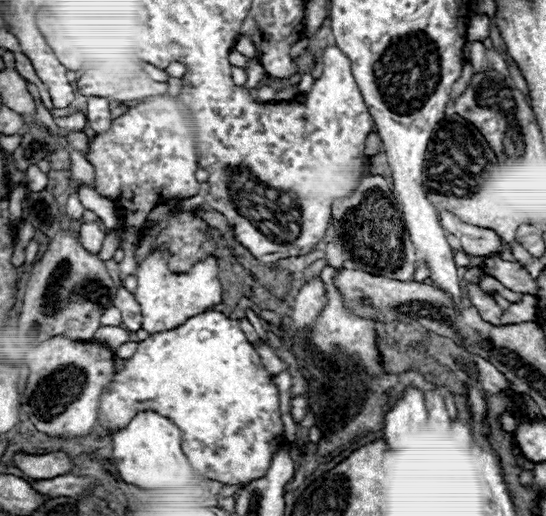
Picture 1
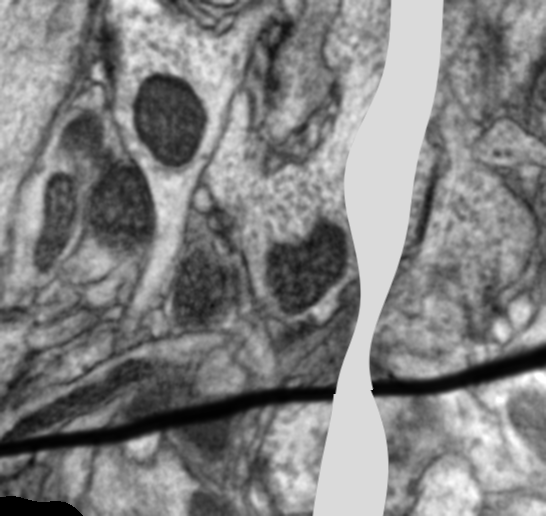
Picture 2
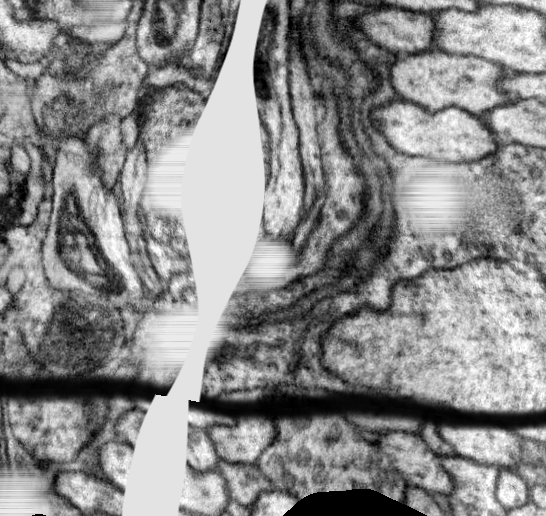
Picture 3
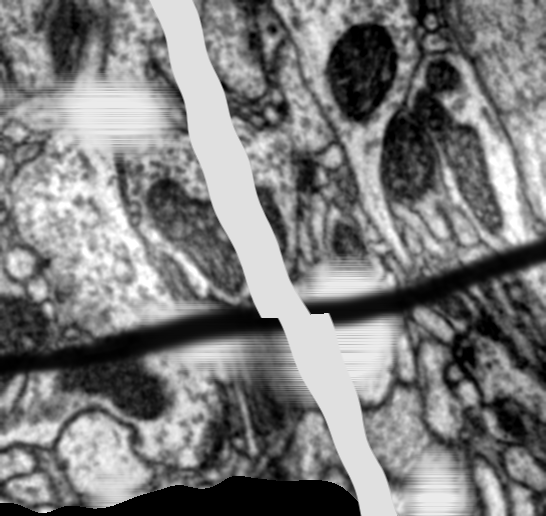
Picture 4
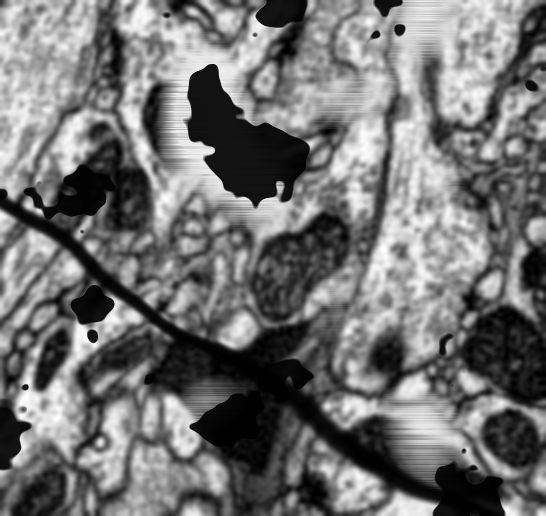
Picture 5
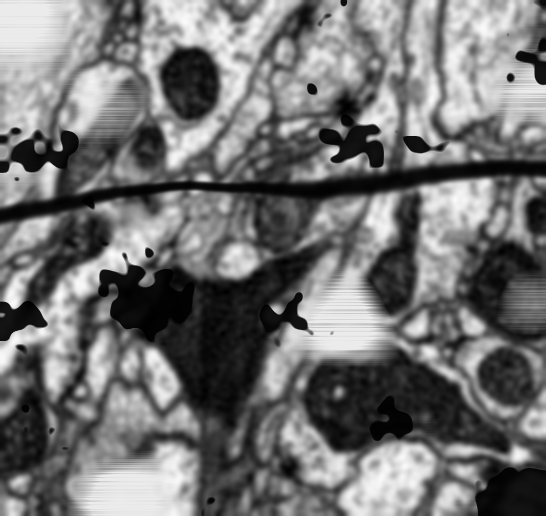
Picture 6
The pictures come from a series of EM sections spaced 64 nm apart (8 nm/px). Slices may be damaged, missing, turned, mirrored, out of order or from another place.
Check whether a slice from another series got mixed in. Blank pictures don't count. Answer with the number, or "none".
3

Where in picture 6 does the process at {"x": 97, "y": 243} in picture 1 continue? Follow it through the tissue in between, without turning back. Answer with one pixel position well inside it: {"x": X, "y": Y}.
{"x": 499, "y": 224}

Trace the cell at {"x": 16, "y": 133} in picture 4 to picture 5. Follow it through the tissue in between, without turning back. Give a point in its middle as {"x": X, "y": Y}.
{"x": 517, "y": 100}

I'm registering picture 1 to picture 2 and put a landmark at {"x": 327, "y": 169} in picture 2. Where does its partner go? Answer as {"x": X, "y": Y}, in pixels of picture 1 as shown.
{"x": 235, "y": 110}

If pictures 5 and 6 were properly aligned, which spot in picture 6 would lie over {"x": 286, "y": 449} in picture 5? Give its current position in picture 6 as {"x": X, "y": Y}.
{"x": 259, "y": 417}

